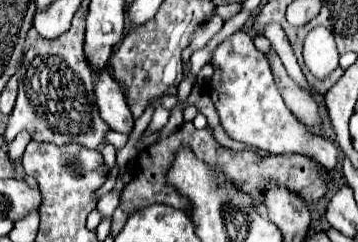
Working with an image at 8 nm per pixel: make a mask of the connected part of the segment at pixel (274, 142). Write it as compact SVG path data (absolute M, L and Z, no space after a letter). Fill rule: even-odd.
M235 31L225 41L221 41L211 53L213 77L205 91L213 99L215 109L221 119L221 127L231 139L255 145L269 153L301 153L319 161L329 171L339 161L337 147L321 137L313 135L287 107L275 85L273 69L265 53L257 51L253 37L245 31Z

